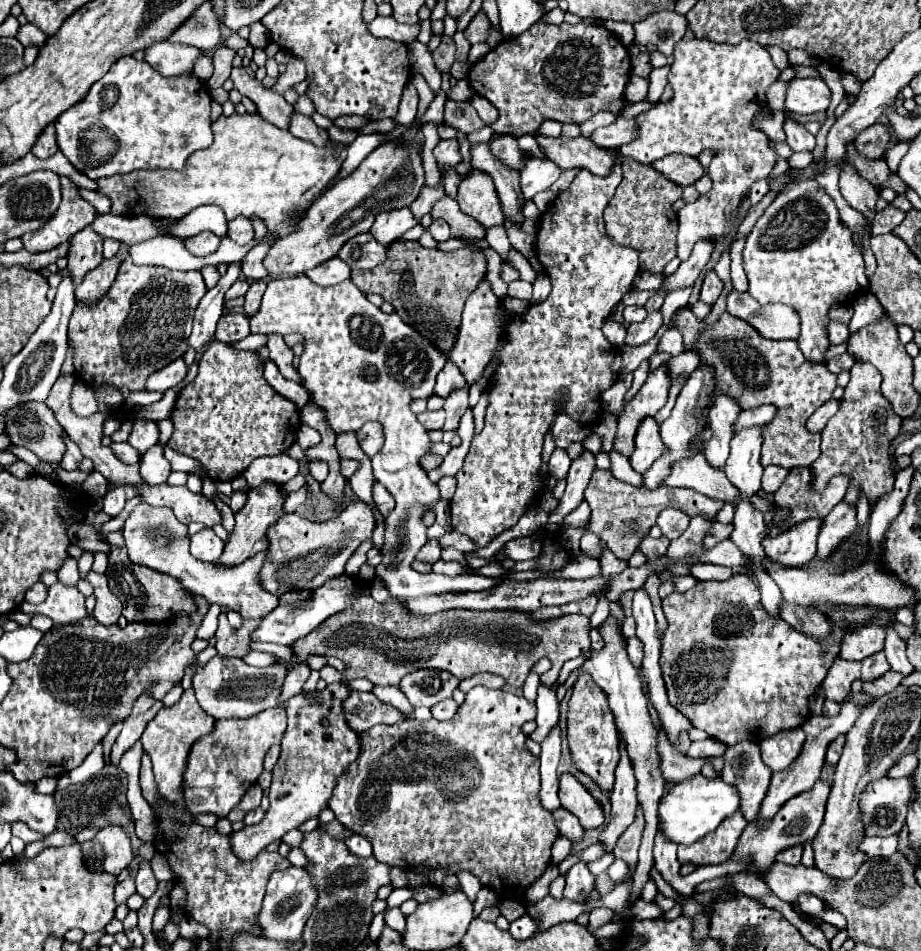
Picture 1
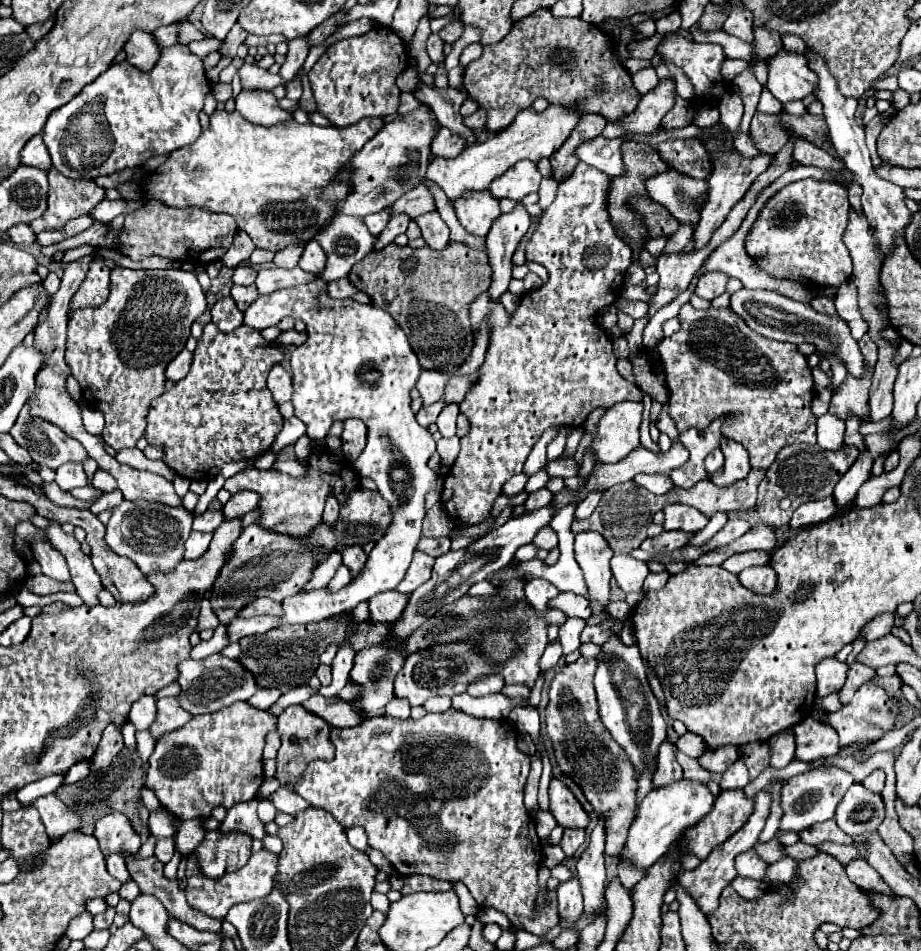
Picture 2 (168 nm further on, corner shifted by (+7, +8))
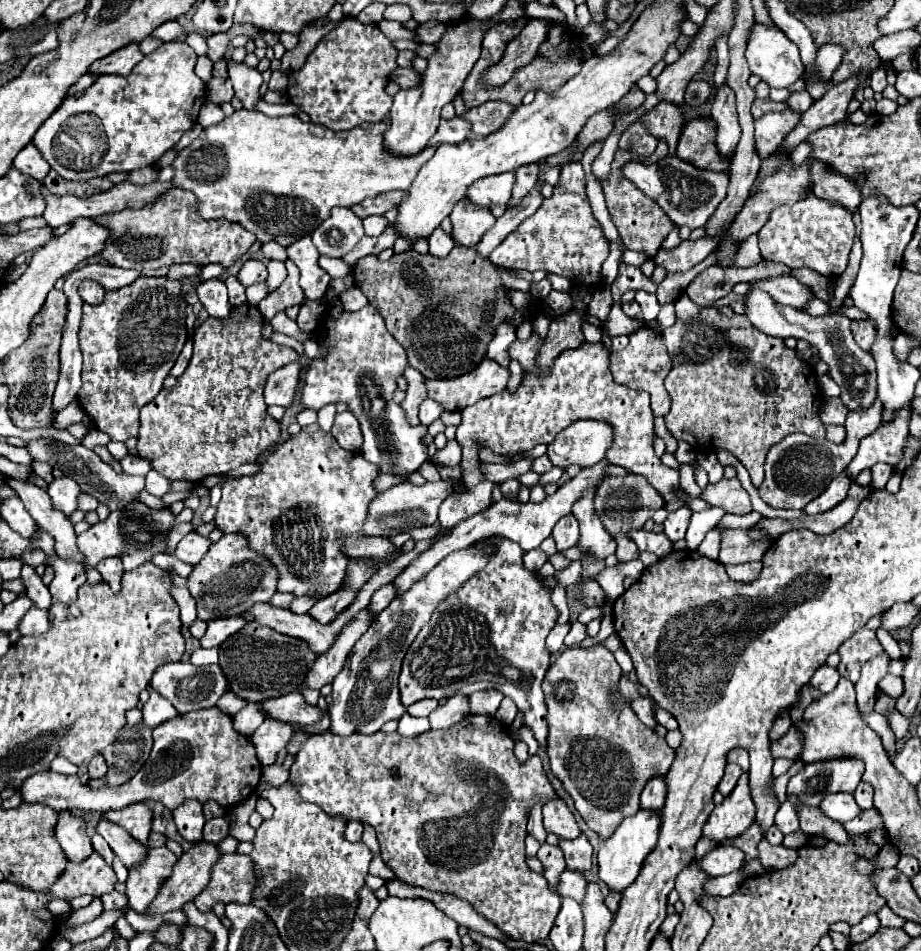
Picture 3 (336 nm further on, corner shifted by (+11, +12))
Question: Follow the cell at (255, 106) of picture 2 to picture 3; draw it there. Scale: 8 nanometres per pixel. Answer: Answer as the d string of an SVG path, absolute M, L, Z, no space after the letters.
M224 57L224 61L228 63L228 77L234 85L236 97L246 109L254 109L260 99L258 89L262 85L262 75L256 69L250 69L246 63L236 63L230 57Z

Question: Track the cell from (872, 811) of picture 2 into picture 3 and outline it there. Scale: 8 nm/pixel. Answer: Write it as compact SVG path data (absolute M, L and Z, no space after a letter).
M834 793L830 797L824 797L820 803L820 811L836 823L848 823L860 813L860 809L850 793L838 793L838 795Z

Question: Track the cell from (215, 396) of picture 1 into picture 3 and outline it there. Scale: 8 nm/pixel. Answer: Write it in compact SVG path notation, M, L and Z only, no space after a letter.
M240 305L230 311L226 319L208 317L194 331L194 355L178 383L170 389L162 389L156 399L140 409L140 433L138 433L138 457L150 459L152 469L172 481L200 483L210 475L224 475L230 469L254 463L266 449L274 447L280 439L280 423L274 421L264 403L264 385L272 371L288 365L298 357L290 347L276 345L262 337L264 317L256 305Z

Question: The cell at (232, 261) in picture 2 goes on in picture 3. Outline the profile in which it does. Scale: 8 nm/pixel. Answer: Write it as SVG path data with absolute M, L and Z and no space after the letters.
M208 265L208 267L202 267L202 269L198 271L196 281L198 281L198 283L202 283L202 281L206 281L206 279L222 277L222 275L224 275L224 271L222 271L222 267L220 267L220 265Z

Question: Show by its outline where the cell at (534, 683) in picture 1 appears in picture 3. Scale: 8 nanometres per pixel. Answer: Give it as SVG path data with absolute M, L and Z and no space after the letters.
M564 623L564 625L556 625L550 635L548 635L548 647L552 653L556 653L562 645L564 645L564 637L566 633L570 631L570 623Z

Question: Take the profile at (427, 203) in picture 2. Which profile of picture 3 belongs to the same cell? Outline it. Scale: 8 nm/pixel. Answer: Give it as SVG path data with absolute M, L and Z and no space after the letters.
M394 191L394 193L386 193L386 197L374 197L374 199L366 199L358 205L352 205L350 209L360 217L366 219L370 215L384 215L390 207L398 207L398 201L402 201L402 197L406 195L406 191Z

